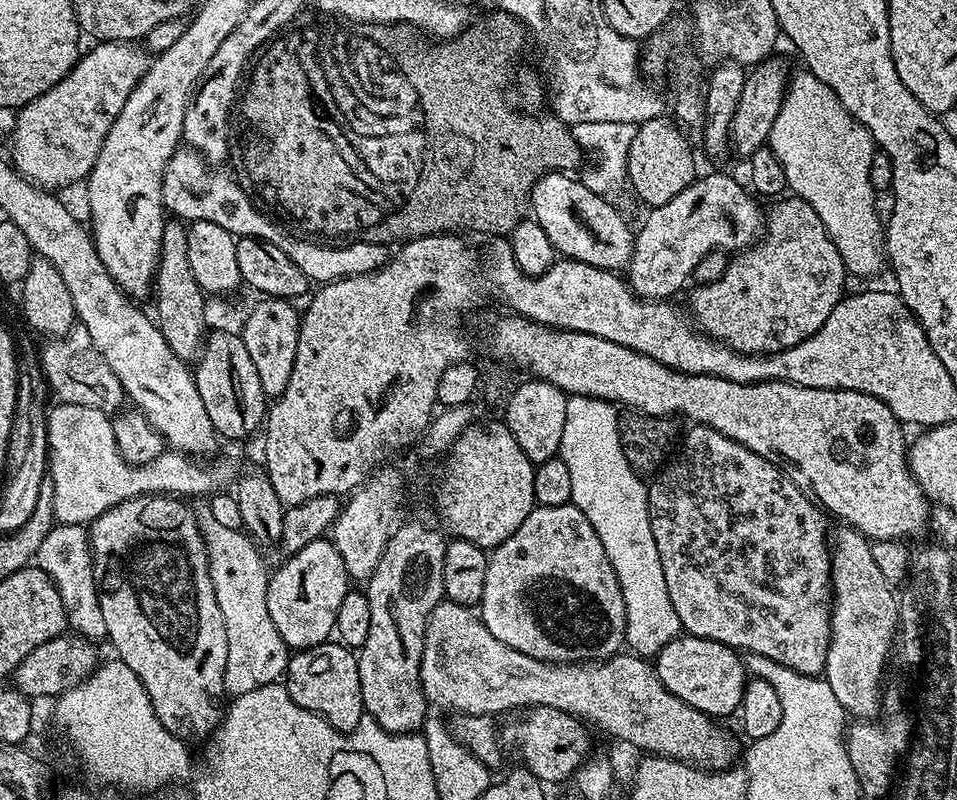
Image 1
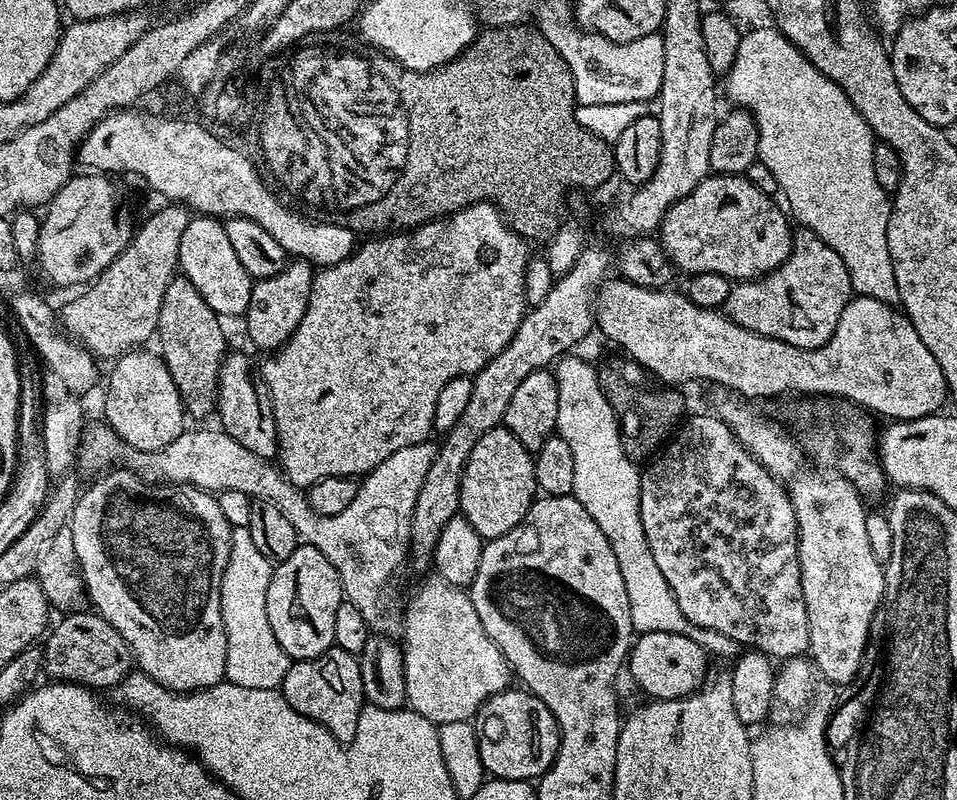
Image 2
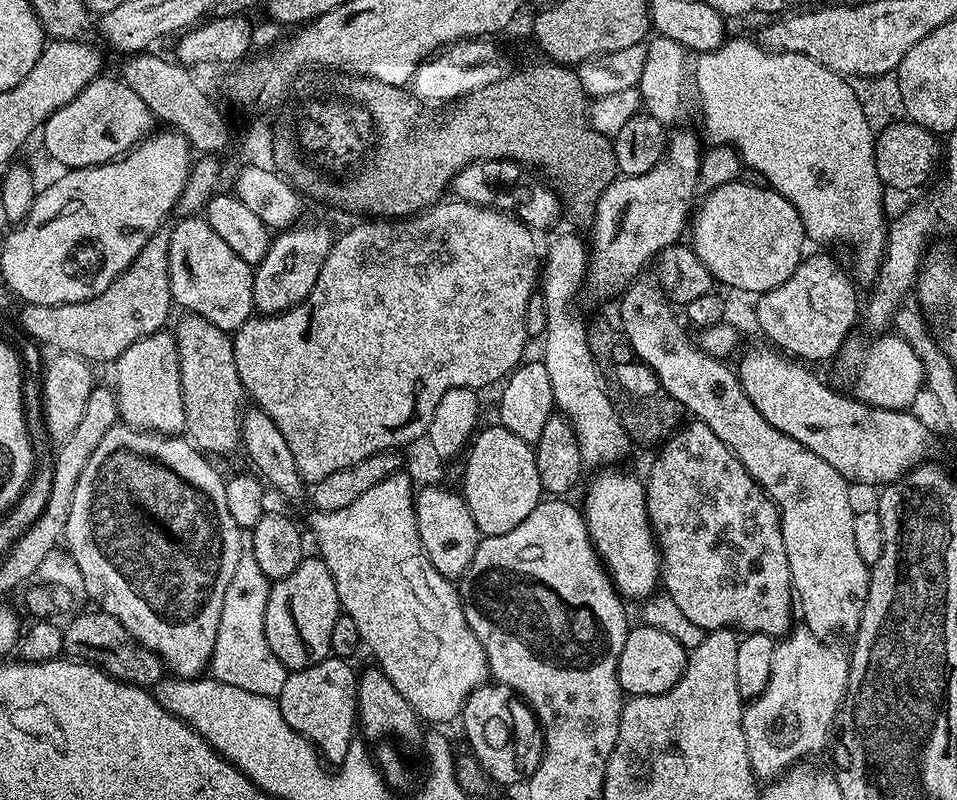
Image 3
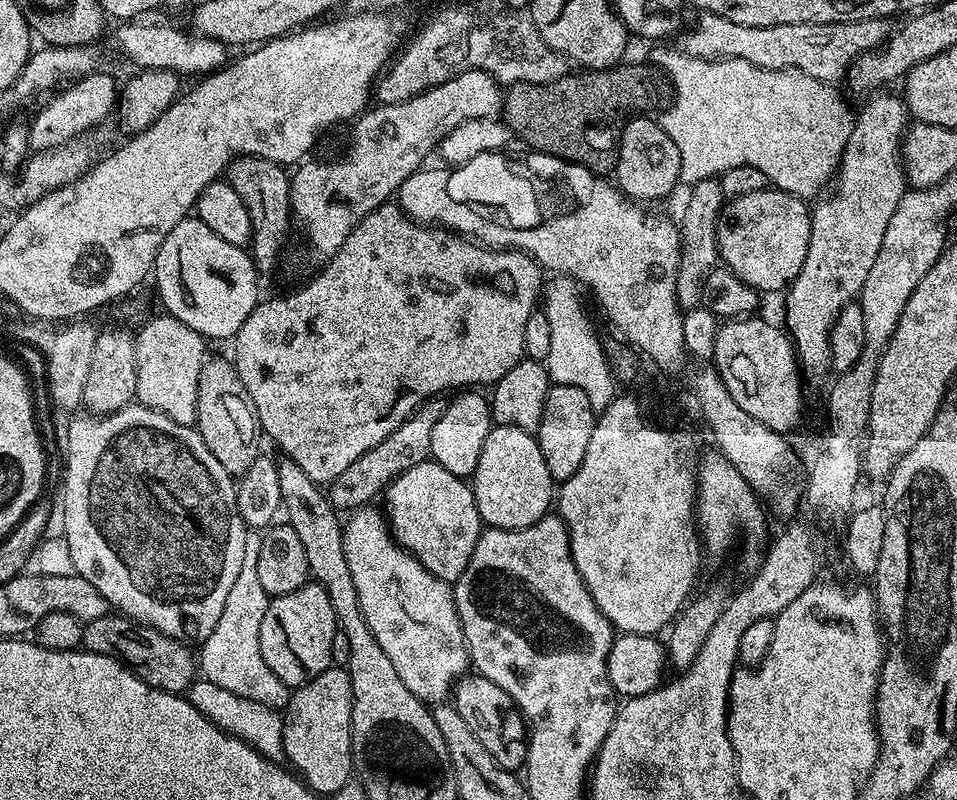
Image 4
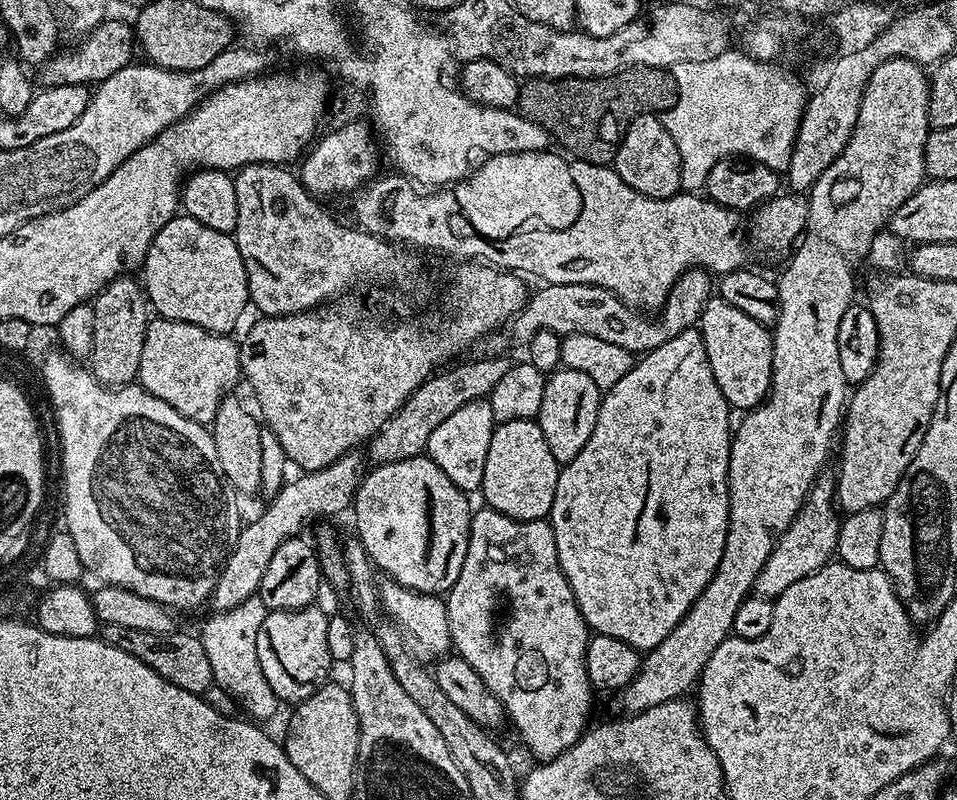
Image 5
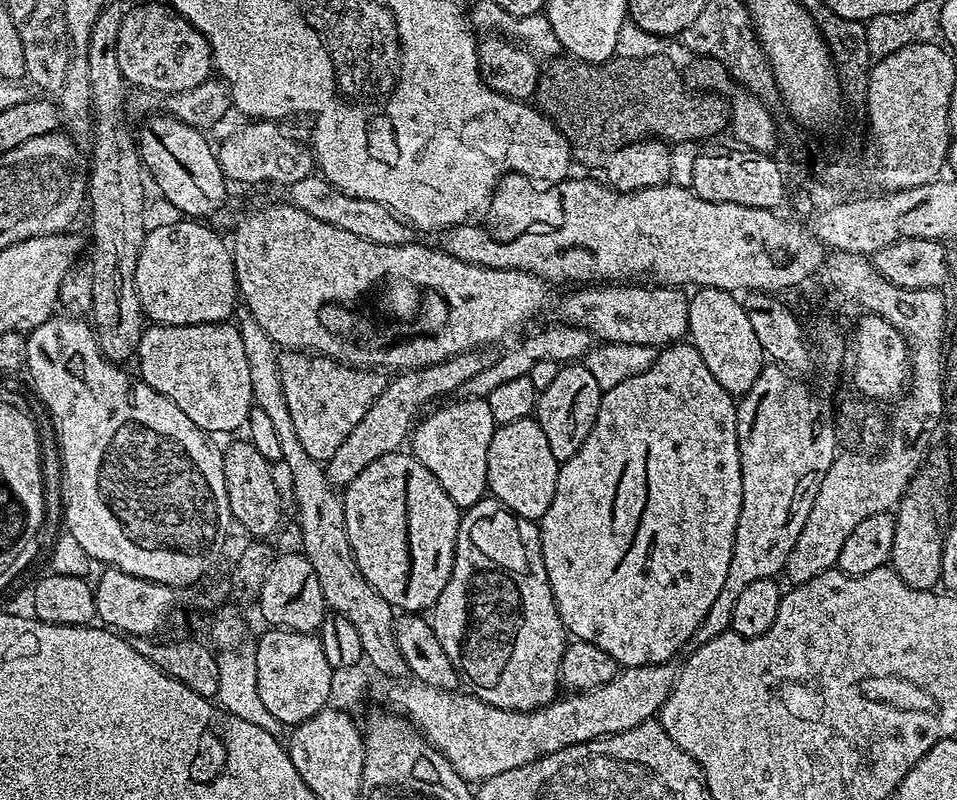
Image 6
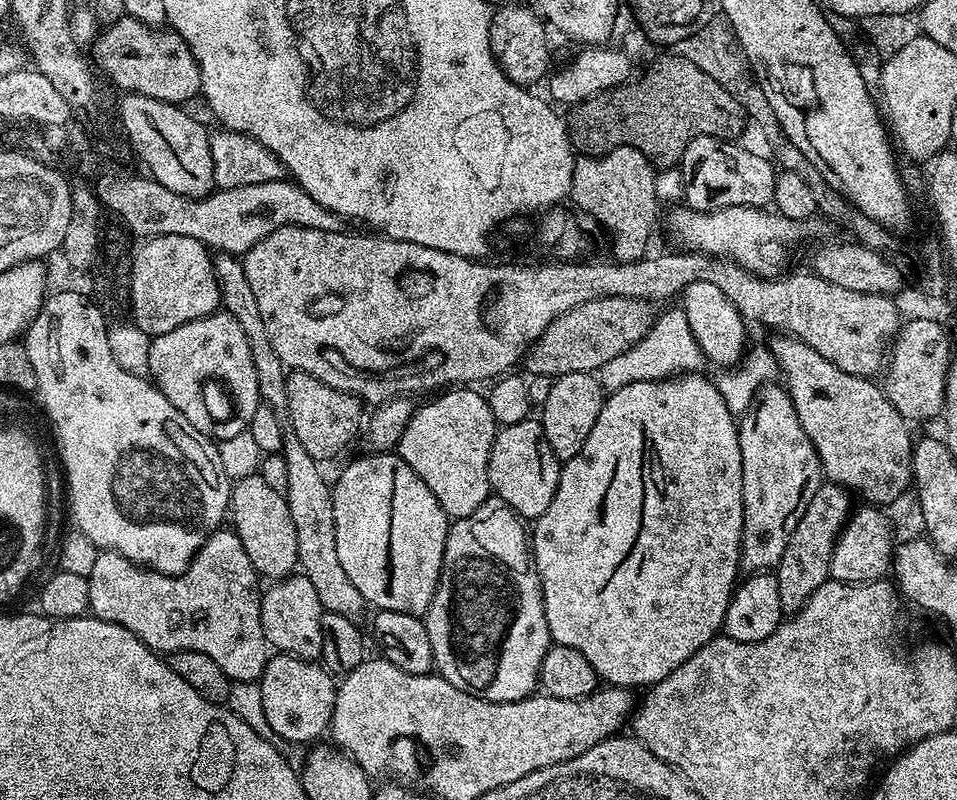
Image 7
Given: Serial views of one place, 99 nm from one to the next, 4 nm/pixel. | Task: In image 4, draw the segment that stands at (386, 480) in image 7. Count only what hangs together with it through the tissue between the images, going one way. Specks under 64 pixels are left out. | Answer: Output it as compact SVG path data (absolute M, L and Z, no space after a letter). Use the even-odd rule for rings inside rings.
M429 458L398 474L383 493L383 500L392 539L411 552L427 572L440 580L455 582L466 570L482 531L471 483L450 474L450 470L442 470Z

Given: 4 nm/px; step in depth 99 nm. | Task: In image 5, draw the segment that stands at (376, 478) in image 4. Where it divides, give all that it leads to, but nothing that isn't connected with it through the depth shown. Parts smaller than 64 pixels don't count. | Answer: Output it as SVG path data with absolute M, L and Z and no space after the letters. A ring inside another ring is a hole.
M500 354L488 359L492 360L457 363L424 380L422 386L418 386L418 390L414 390L414 394L406 398L404 405L376 431L371 440L367 441L368 456L373 460L371 463L377 466L425 455L430 434L434 434L434 430L438 430L438 426L442 426L442 422L446 422L450 414L455 414L458 410L462 410L462 406L475 400L487 400L494 386L498 386L499 380L513 366L511 359L504 360L508 358Z

